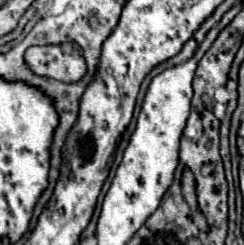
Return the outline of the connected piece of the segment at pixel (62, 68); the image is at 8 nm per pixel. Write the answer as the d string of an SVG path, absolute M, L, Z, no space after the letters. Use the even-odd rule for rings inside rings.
M73 43L29 47L25 61L37 75L47 75L63 83L79 81L87 73L81 47Z

